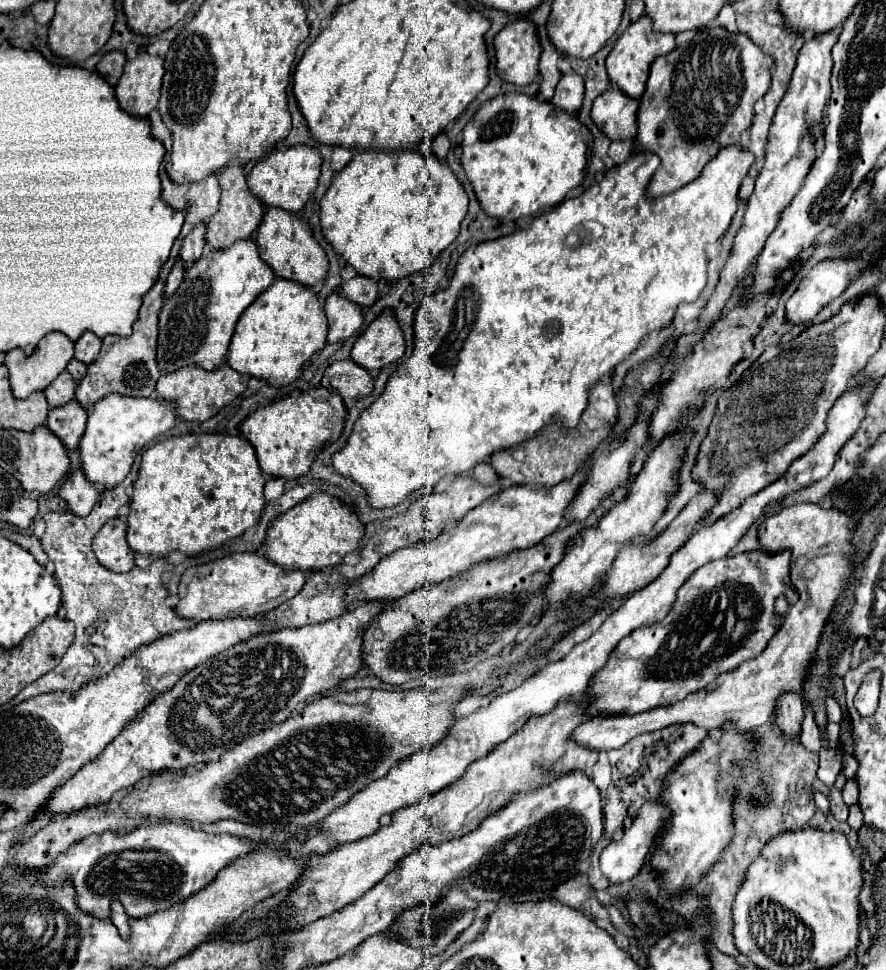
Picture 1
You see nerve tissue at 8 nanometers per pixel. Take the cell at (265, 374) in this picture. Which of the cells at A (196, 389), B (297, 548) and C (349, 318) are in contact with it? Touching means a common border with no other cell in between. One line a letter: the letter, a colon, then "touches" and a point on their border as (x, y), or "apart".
A: touches (237, 371)
B: apart
C: touches (327, 323)

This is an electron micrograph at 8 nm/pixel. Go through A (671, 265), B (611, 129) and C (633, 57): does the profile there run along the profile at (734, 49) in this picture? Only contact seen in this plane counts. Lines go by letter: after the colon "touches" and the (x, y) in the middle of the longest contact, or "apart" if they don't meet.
A: touches (684, 185)
B: touches (636, 119)
C: touches (650, 69)

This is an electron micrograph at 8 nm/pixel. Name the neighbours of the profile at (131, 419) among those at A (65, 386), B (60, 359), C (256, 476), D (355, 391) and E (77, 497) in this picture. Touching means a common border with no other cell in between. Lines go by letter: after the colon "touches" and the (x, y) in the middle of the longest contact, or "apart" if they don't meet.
A: apart
B: apart
C: touches (153, 442)
D: apart
E: touches (88, 480)

